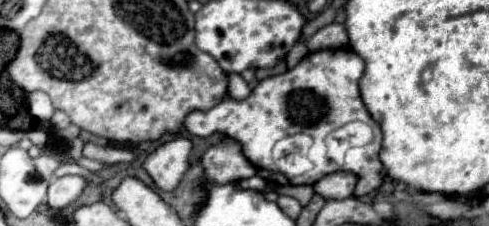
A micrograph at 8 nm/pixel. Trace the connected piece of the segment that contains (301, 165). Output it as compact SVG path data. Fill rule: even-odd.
M352 49L308 53L292 71L260 81L248 99L234 101L226 97L224 103L212 107L212 111L190 113L184 127L198 137L222 133L236 139L246 159L256 169L282 173L292 185L314 185L318 179L338 169L354 171L358 175L354 195L368 195L382 183L382 163L378 159L382 133L360 97L358 81L362 75L364 59ZM350 121L368 123L374 129L374 141L368 147L350 151L344 163L338 165L326 155L326 137Z

